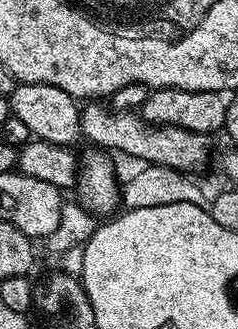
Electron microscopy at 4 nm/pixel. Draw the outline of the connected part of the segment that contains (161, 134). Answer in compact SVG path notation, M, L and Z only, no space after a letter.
M91 101L80 110L79 130L84 140L108 152L120 151L131 159L141 160L144 164L167 166L169 169L184 173L203 171L211 159L211 143L206 134L192 131L190 127L152 125L143 120L142 114L135 111L116 111L107 105Z

